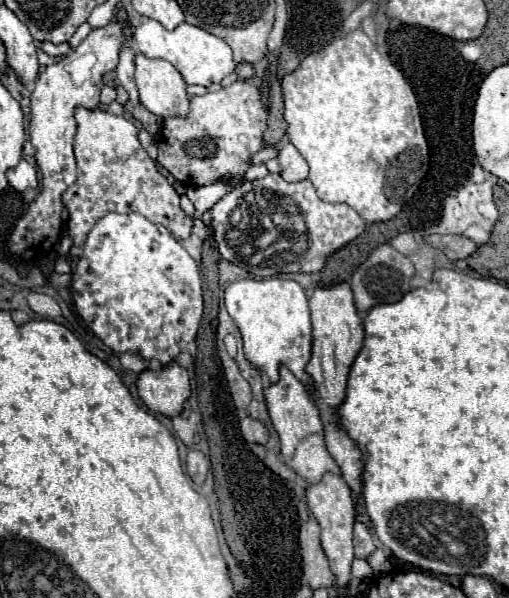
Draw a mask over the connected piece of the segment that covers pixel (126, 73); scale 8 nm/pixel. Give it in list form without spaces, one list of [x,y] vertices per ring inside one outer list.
[[[127,28],[127,42],[121,50],[121,60],[119,60],[119,66],[117,66],[117,78],[121,82],[121,86],[127,90],[129,94],[129,100],[133,106],[141,106],[139,102],[139,96],[137,96],[137,88],[135,88],[135,78],[133,78],[133,70],[135,70],[135,64],[133,64],[133,42],[131,42],[131,28]]]

